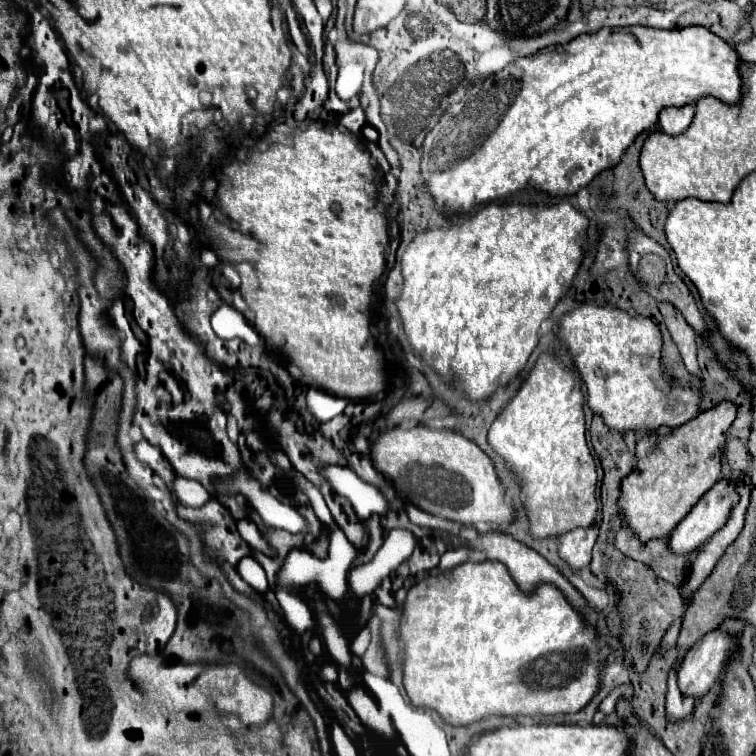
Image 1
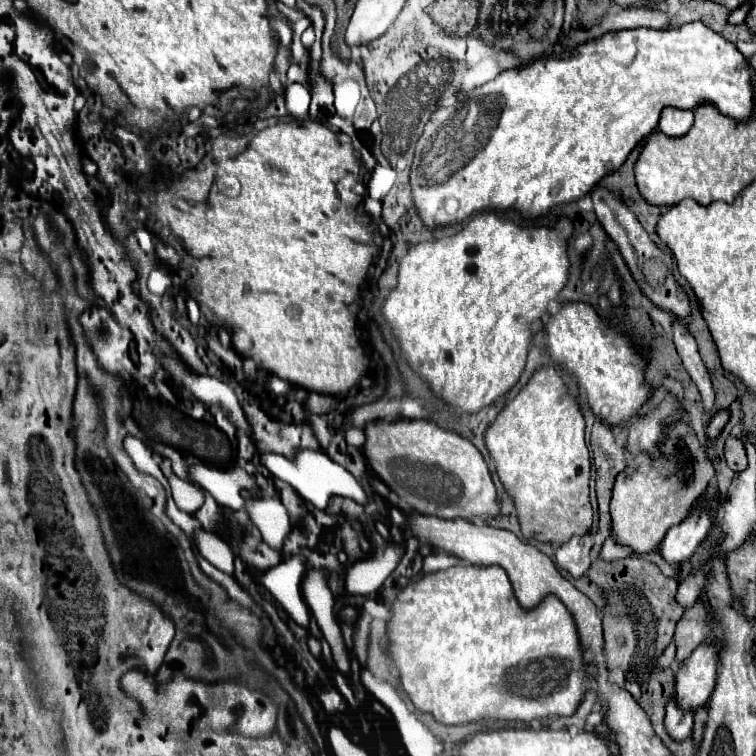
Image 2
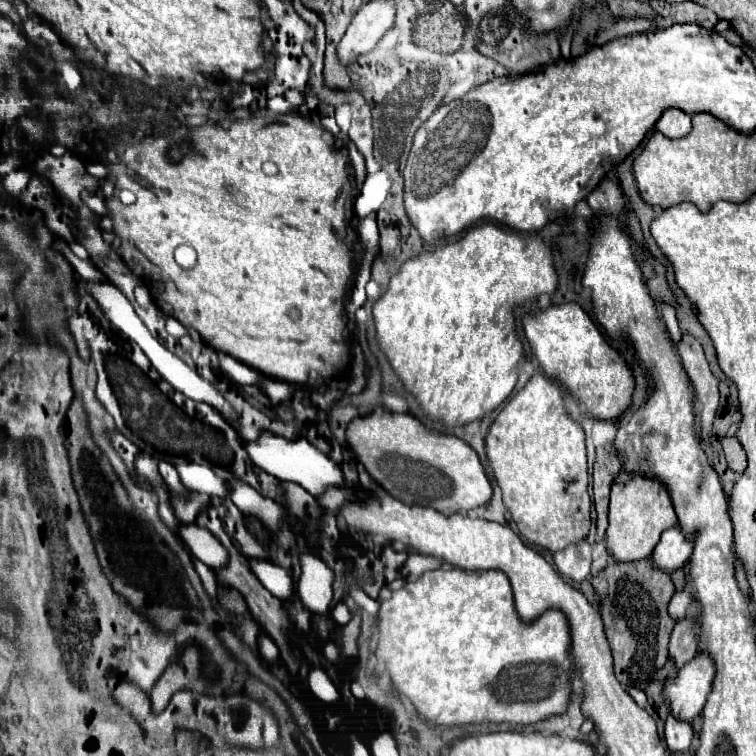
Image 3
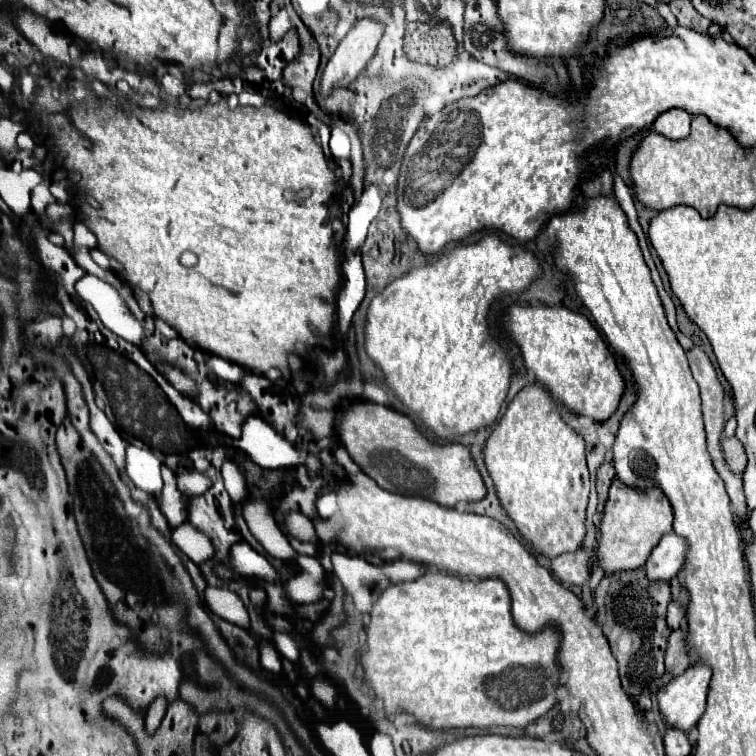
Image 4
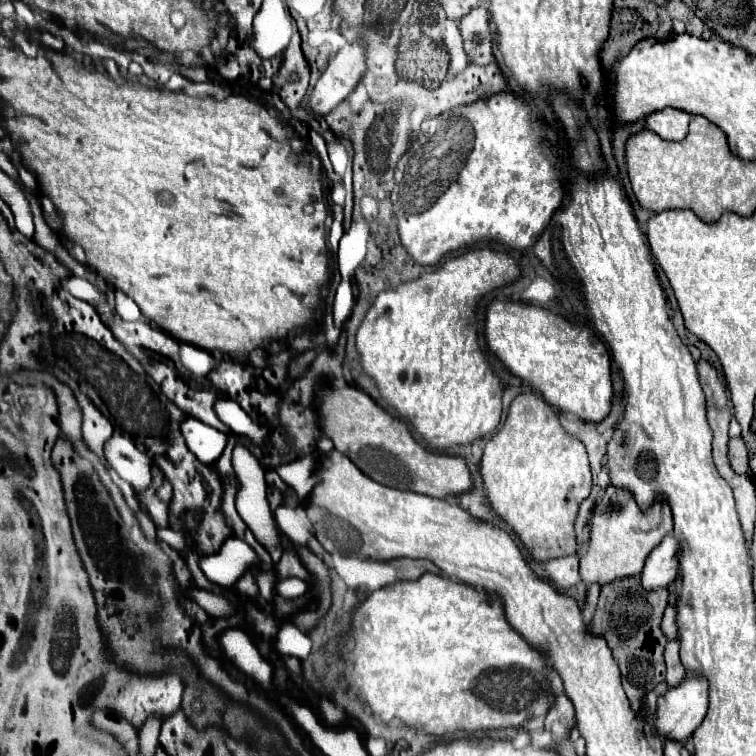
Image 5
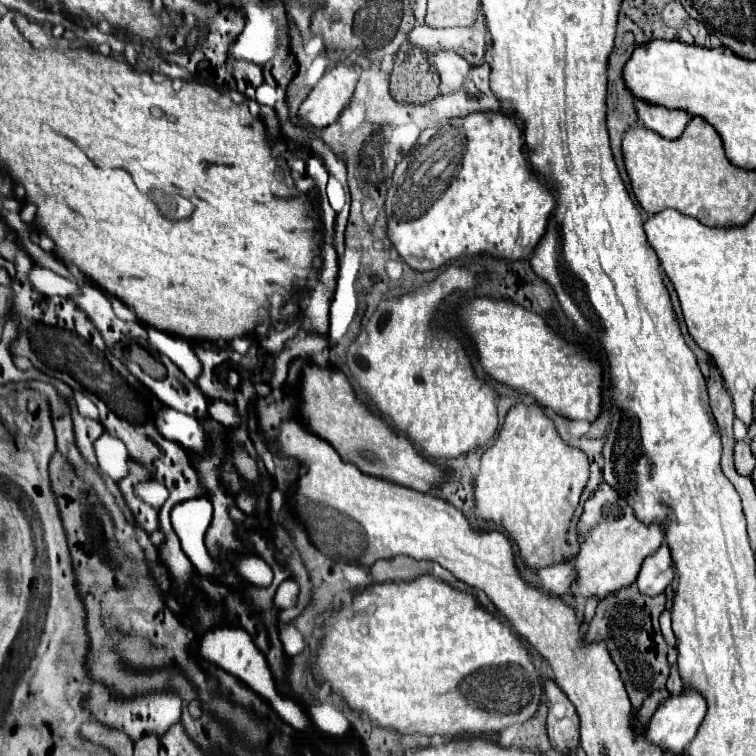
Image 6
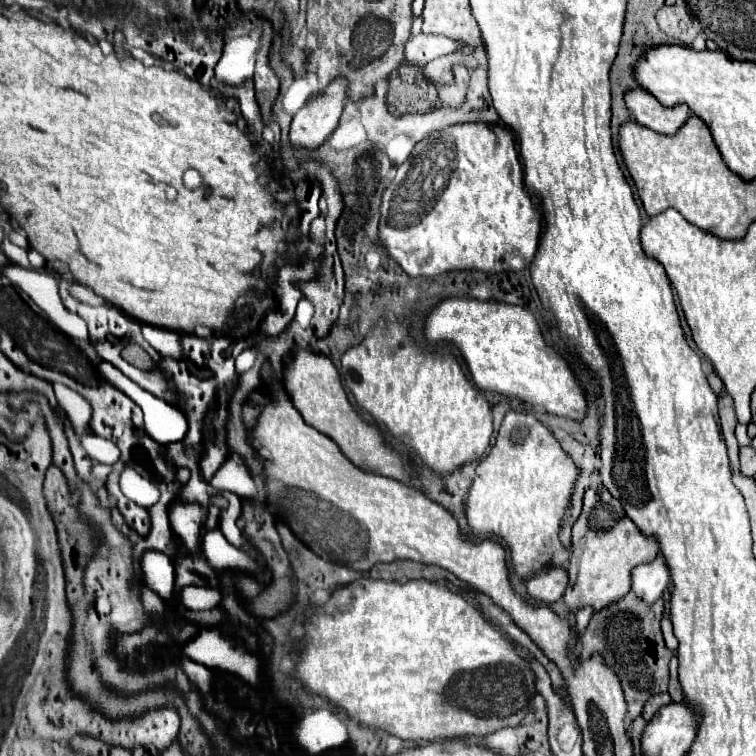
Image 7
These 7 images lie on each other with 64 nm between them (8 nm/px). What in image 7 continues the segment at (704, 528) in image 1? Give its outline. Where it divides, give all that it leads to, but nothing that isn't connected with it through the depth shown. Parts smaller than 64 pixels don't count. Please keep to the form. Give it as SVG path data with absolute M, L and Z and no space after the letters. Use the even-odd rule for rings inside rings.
M656 556L652 562L640 564L632 572L632 592L644 602L658 600L670 582L670 572L664 556Z

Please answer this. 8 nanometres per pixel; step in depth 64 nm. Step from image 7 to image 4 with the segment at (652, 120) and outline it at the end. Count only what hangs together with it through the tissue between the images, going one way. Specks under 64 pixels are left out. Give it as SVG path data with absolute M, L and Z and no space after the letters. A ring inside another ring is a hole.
M672 108L654 120L652 130L656 130L658 134L662 134L666 138L680 140L690 134L690 120L692 120L692 116L688 112L684 112L680 108Z

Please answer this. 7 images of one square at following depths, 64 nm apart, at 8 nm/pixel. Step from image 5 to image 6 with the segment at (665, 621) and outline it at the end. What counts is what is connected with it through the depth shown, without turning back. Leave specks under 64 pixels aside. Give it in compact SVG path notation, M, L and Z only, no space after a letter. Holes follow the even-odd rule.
M662 612L660 616L660 628L662 628L662 634L664 634L664 640L668 642L668 646L676 646L676 638L674 638L674 632L672 632L672 626L670 626L670 612Z

